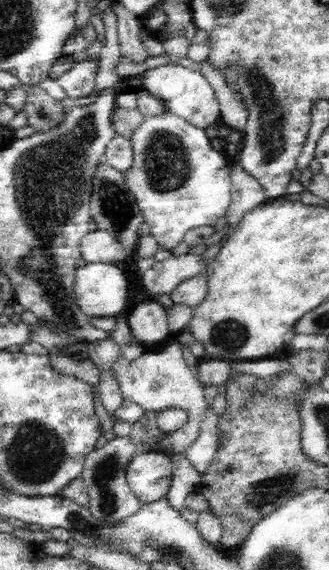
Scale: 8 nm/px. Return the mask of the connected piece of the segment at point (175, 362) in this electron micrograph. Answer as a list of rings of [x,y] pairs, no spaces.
[[[172,334],[160,346],[149,348],[137,359],[129,362],[124,356],[118,357],[112,365],[112,372],[116,374],[116,380],[120,384],[120,392],[124,399],[137,403],[144,411],[161,413],[165,409],[174,407],[187,411],[188,421],[174,433],[169,433],[166,439],[158,441],[158,444],[164,448],[164,453],[170,456],[185,453],[186,449],[196,441],[207,411],[204,387],[199,384],[194,372],[182,358],[182,347],[176,335]]]

